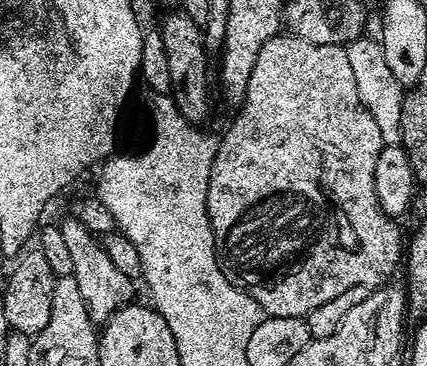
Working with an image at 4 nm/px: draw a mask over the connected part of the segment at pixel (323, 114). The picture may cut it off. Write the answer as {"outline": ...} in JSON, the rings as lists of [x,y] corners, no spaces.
{"outline":[[[277,34],[267,40],[258,52],[248,89],[239,108],[240,113],[233,118],[228,133],[223,133],[208,187],[208,217],[216,239],[218,263],[228,281],[235,288],[250,294],[250,298],[258,302],[261,313],[282,318],[307,318],[311,312],[318,310],[318,306],[330,302],[330,298],[338,298],[338,294],[351,290],[353,286],[366,286],[369,290],[375,290],[387,285],[391,281],[388,279],[391,278],[392,271],[401,267],[406,240],[405,237],[400,237],[400,228],[396,225],[399,223],[384,213],[376,193],[374,166],[378,166],[378,154],[383,150],[385,142],[382,130],[378,130],[378,122],[374,122],[374,114],[370,114],[358,94],[358,82],[354,82],[354,70],[350,67],[347,47],[339,44],[315,44],[291,34]]]}

